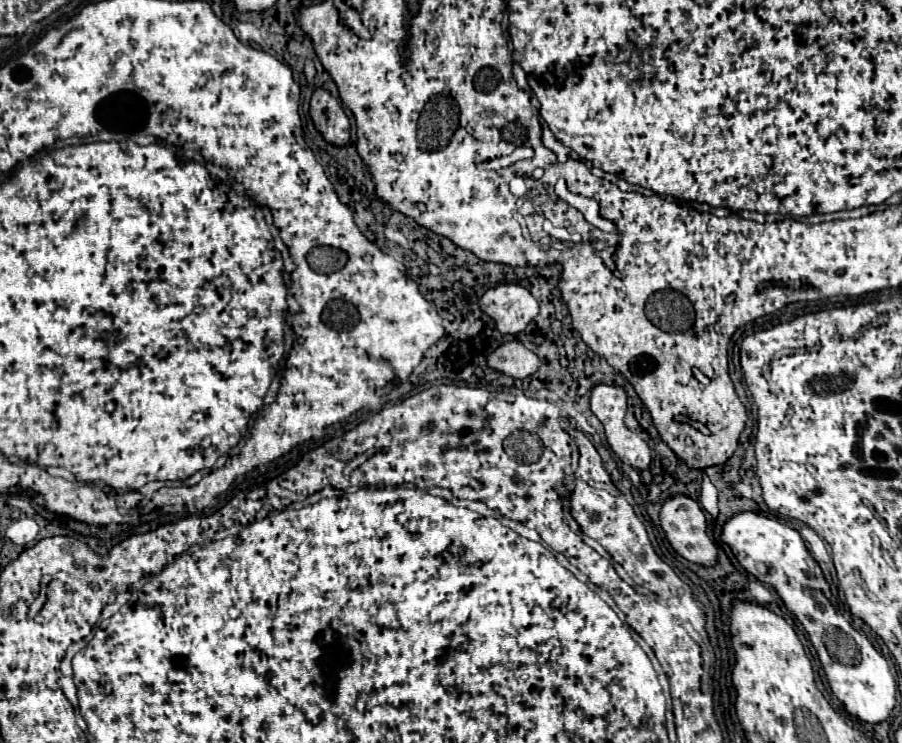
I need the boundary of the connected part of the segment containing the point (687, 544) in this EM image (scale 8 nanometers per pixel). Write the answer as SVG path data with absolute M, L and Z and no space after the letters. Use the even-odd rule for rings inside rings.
M677 496L677 498L671 498L663 504L663 508L661 508L661 528L667 536L667 542L685 560L689 560L693 564L707 566L707 568L713 568L717 564L719 550L713 540L707 536L705 514L699 508L699 504L695 500L691 500L689 496Z

